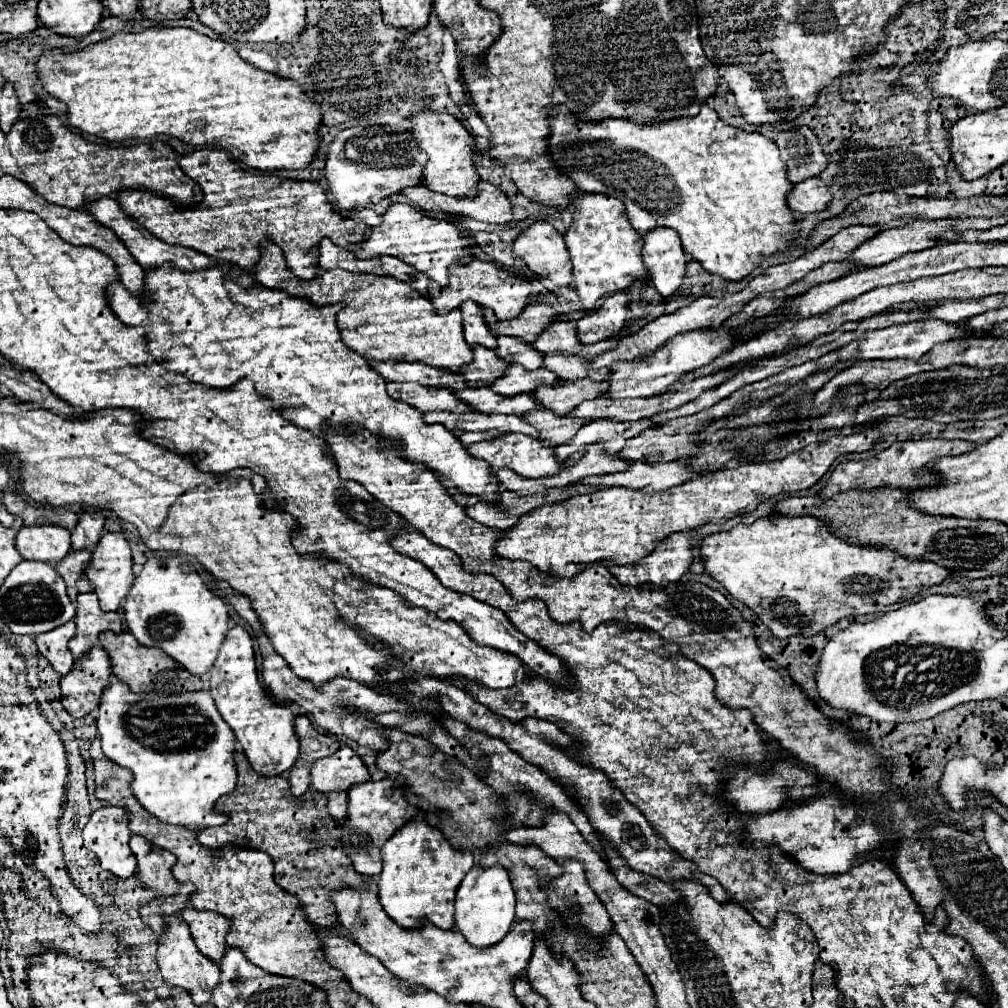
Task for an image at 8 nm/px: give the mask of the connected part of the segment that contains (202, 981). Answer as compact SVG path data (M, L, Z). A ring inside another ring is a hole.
M172 916L168 920L168 930L158 938L158 966L160 966L164 982L170 984L170 986L178 986L178 988L190 992L196 1006L212 1002L210 994L214 992L214 986L218 986L218 978L220 978L218 964L208 960L196 948L194 938L192 938L186 922L180 916Z

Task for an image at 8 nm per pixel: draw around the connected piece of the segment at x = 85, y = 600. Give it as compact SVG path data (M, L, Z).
M94 592L78 594L76 600L76 636L68 644L74 658L82 658L90 646L98 644L98 634L112 630L122 632L122 622L118 612L102 612L98 606L98 598Z

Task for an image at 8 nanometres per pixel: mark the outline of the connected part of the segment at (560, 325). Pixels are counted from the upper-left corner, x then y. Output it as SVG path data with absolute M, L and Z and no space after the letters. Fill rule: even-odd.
M558 320L554 324L550 324L534 342L534 348L550 354L550 352L570 352L582 358L592 358L588 352L588 346L578 342L578 334L576 334L576 326L574 322L564 322Z

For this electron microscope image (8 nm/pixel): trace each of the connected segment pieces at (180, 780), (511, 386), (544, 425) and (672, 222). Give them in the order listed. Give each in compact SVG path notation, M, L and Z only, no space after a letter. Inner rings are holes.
M114 676L110 678L110 686L104 690L102 698L100 698L100 712L98 712L98 732L100 732L100 740L102 740L102 752L112 760L116 762L118 766L124 766L124 768L130 768L132 774L134 774L134 780L132 780L132 792L134 796L138 798L138 802L152 814L156 816L160 822L166 822L166 824L178 824L178 826L194 826L194 828L204 828L204 826L218 826L222 822L226 822L226 816L224 814L214 814L214 804L218 798L222 798L224 794L230 794L236 786L236 766L234 766L234 744L236 744L236 738L230 730L230 726L222 720L220 712L216 710L214 706L214 700L210 696L210 692L202 690L202 692L190 692L190 694L184 694L184 700L180 696L164 696L164 694L158 694L158 692L148 692L148 694L134 694L128 690L128 686L124 682L118 682Z
M510 366L510 370L506 370L506 374L502 378L498 378L498 382L494 382L490 388L498 394L506 394L506 396L514 396L514 394L524 394L524 392L534 392L538 386L542 384L558 384L556 382L540 382L540 380L532 380L530 372L524 366Z
M536 410L524 416L526 422L540 430L540 440L550 446L560 446L570 442L574 434L584 426L586 420L572 416L556 416L552 410Z
M704 102L702 110L694 116L694 118L672 118L672 120L654 120L652 124L640 124L632 118L610 118L610 120L602 120L602 122L584 122L578 116L570 114L570 110L566 110L564 106L558 106L558 116L548 116L548 124L550 124L550 146L548 146L548 156L554 162L554 166L560 170L560 174L568 176L576 188L580 192L592 192L592 194L608 194L614 196L618 200L624 202L626 210L628 210L628 220L632 224L634 230L646 232L652 230L656 226L670 226L680 234L682 240L682 248L684 252L688 252L694 260L698 260L706 272L714 272L724 276L726 280L742 280L744 276L748 276L766 254L784 250L788 246L788 238L794 238L794 214L786 204L786 194L792 190L792 182L786 178L786 166L780 160L780 152L778 146L764 138L758 132L744 132L738 130L734 126L724 124L718 114L714 110L710 110L710 106Z

